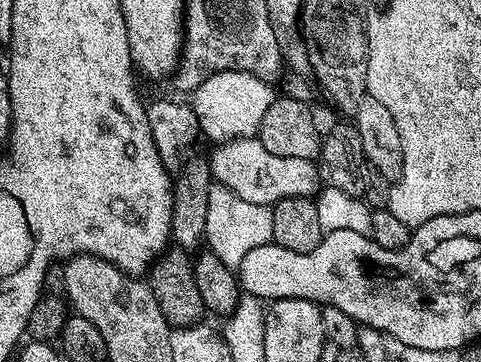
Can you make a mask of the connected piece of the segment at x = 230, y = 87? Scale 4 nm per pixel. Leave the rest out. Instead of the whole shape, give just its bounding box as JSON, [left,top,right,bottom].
[190,71,272,141]

